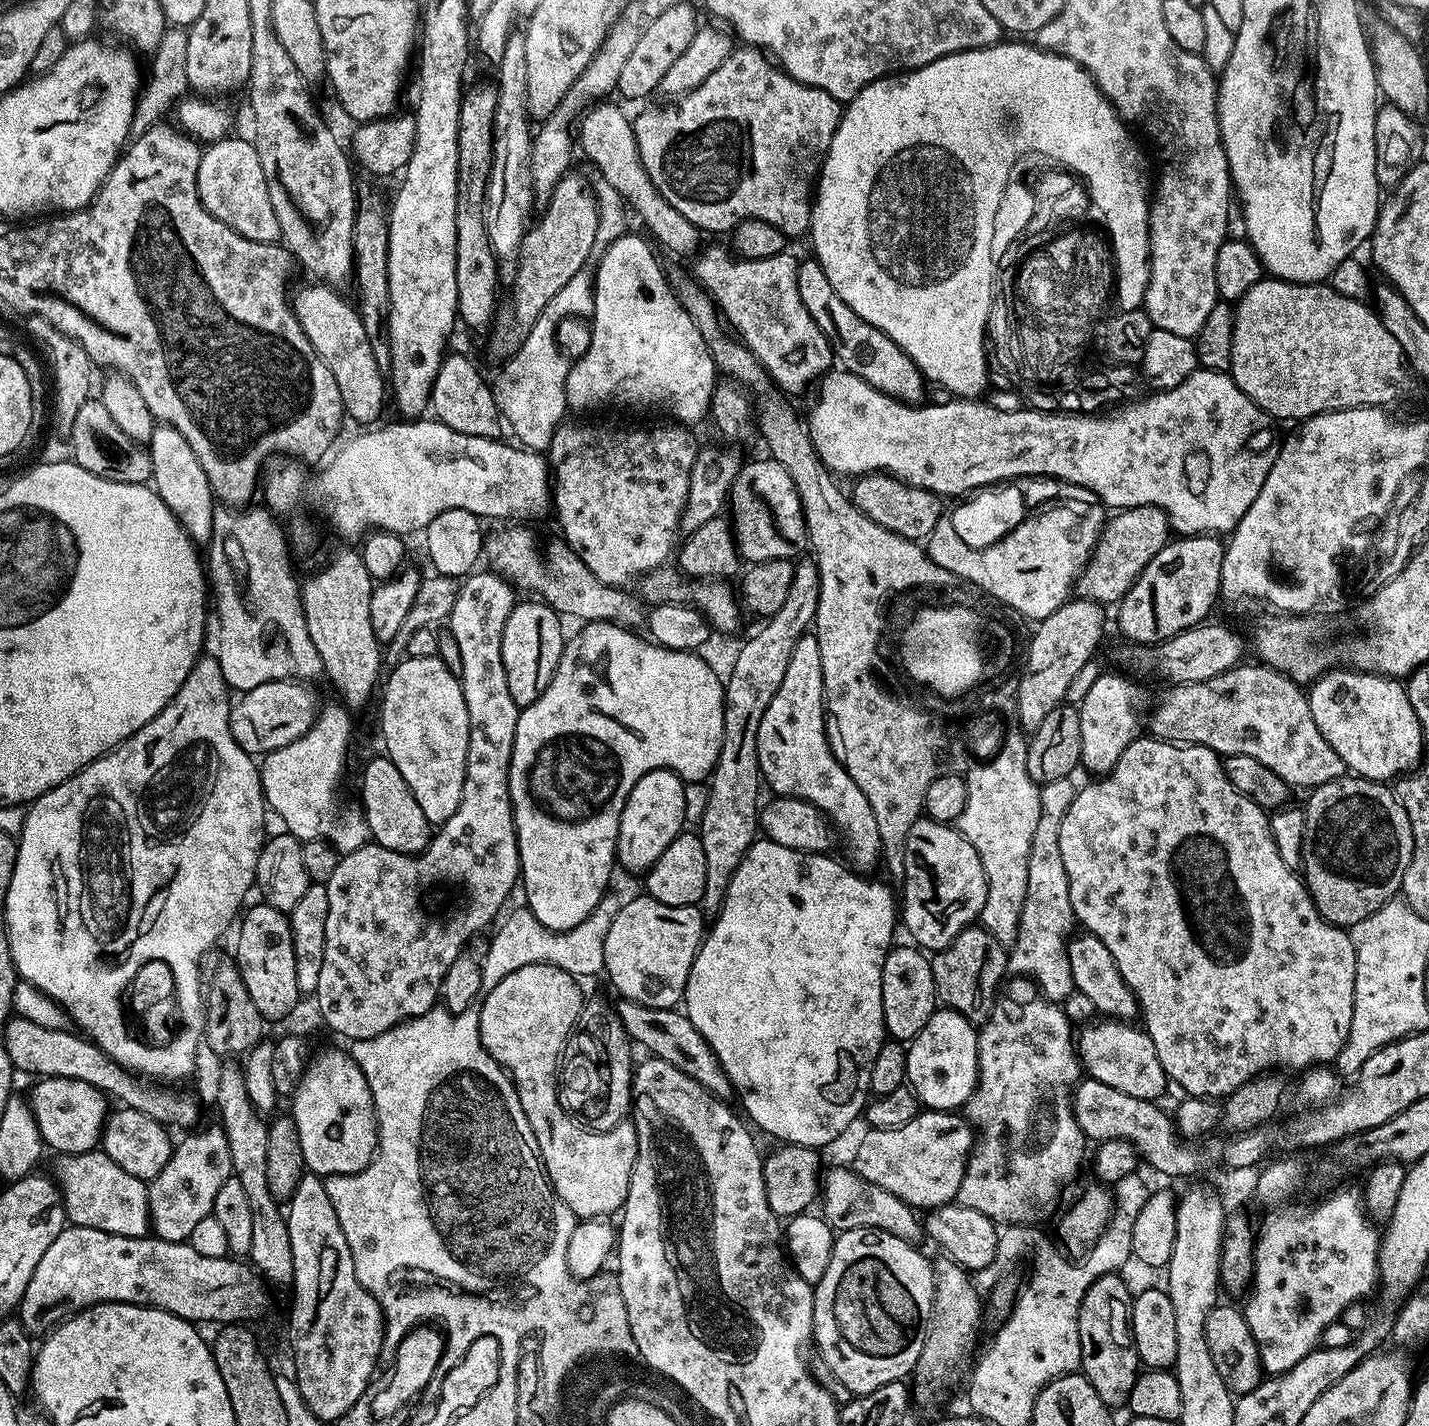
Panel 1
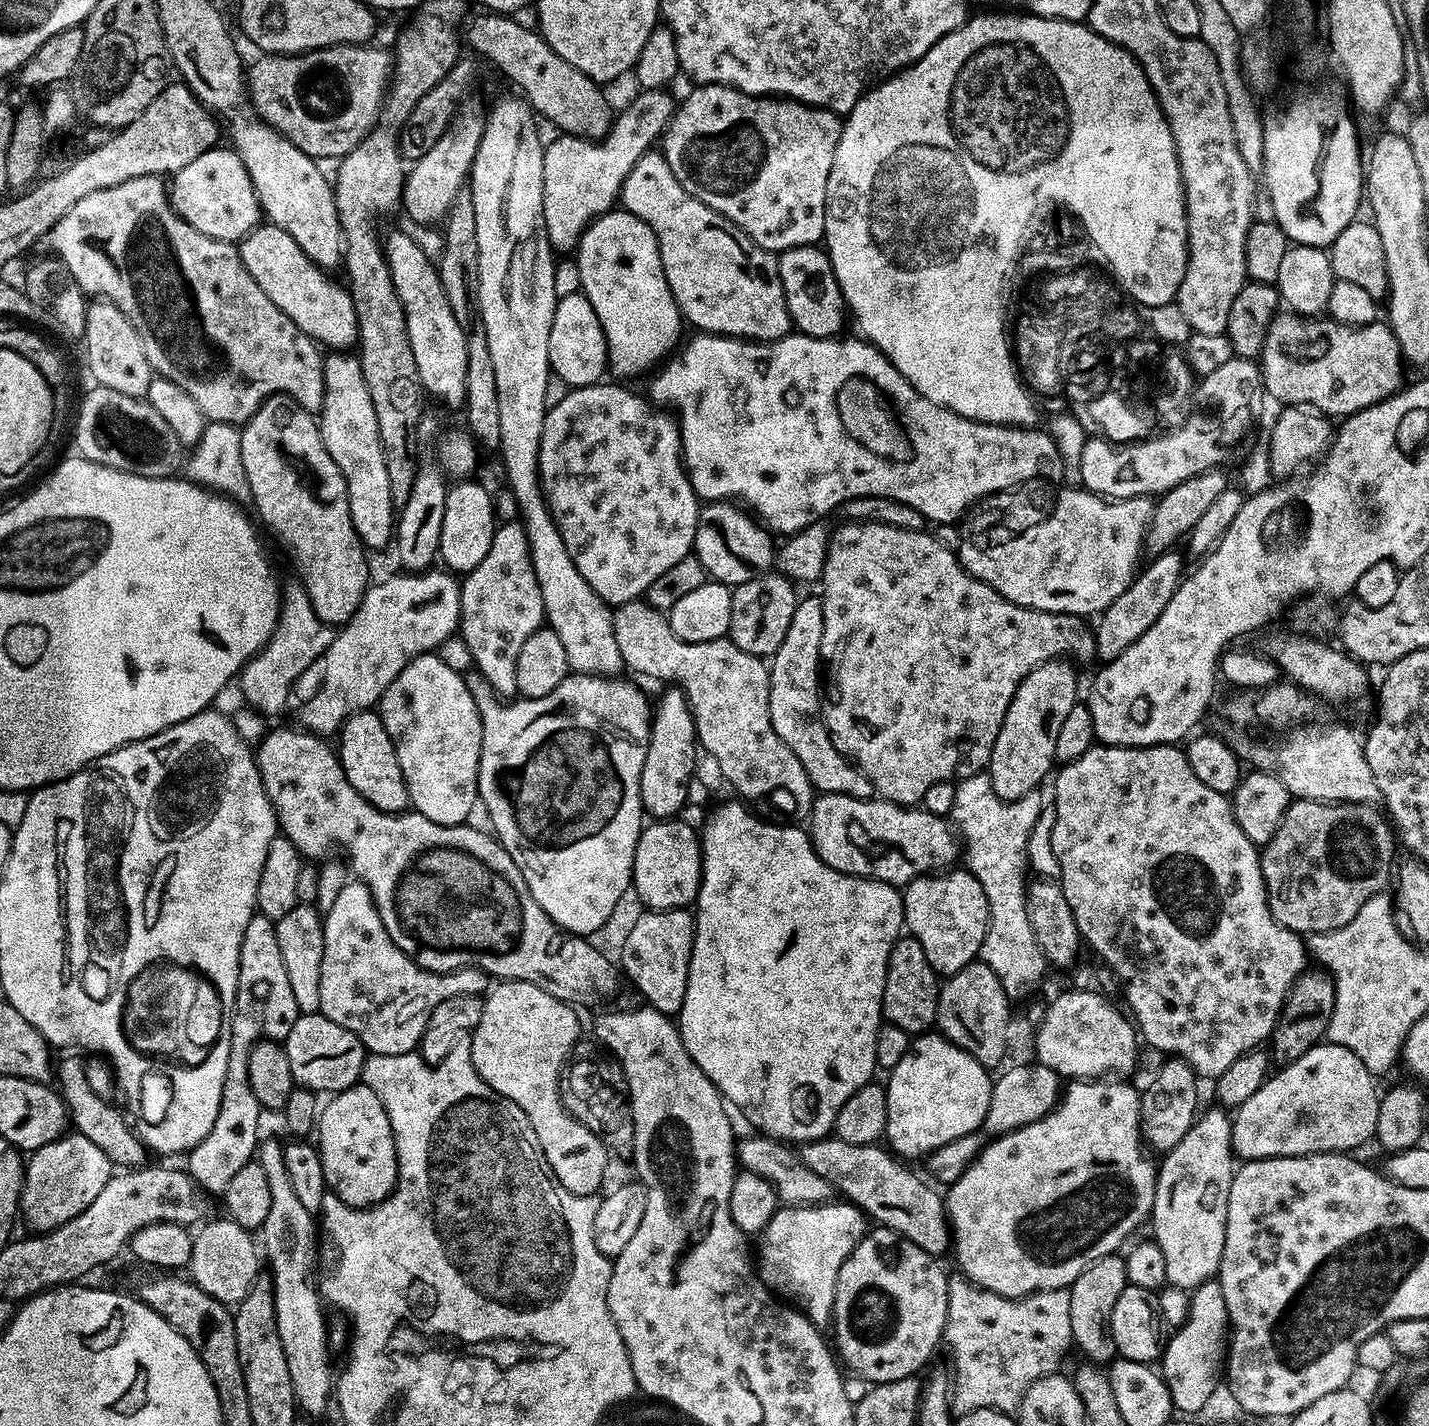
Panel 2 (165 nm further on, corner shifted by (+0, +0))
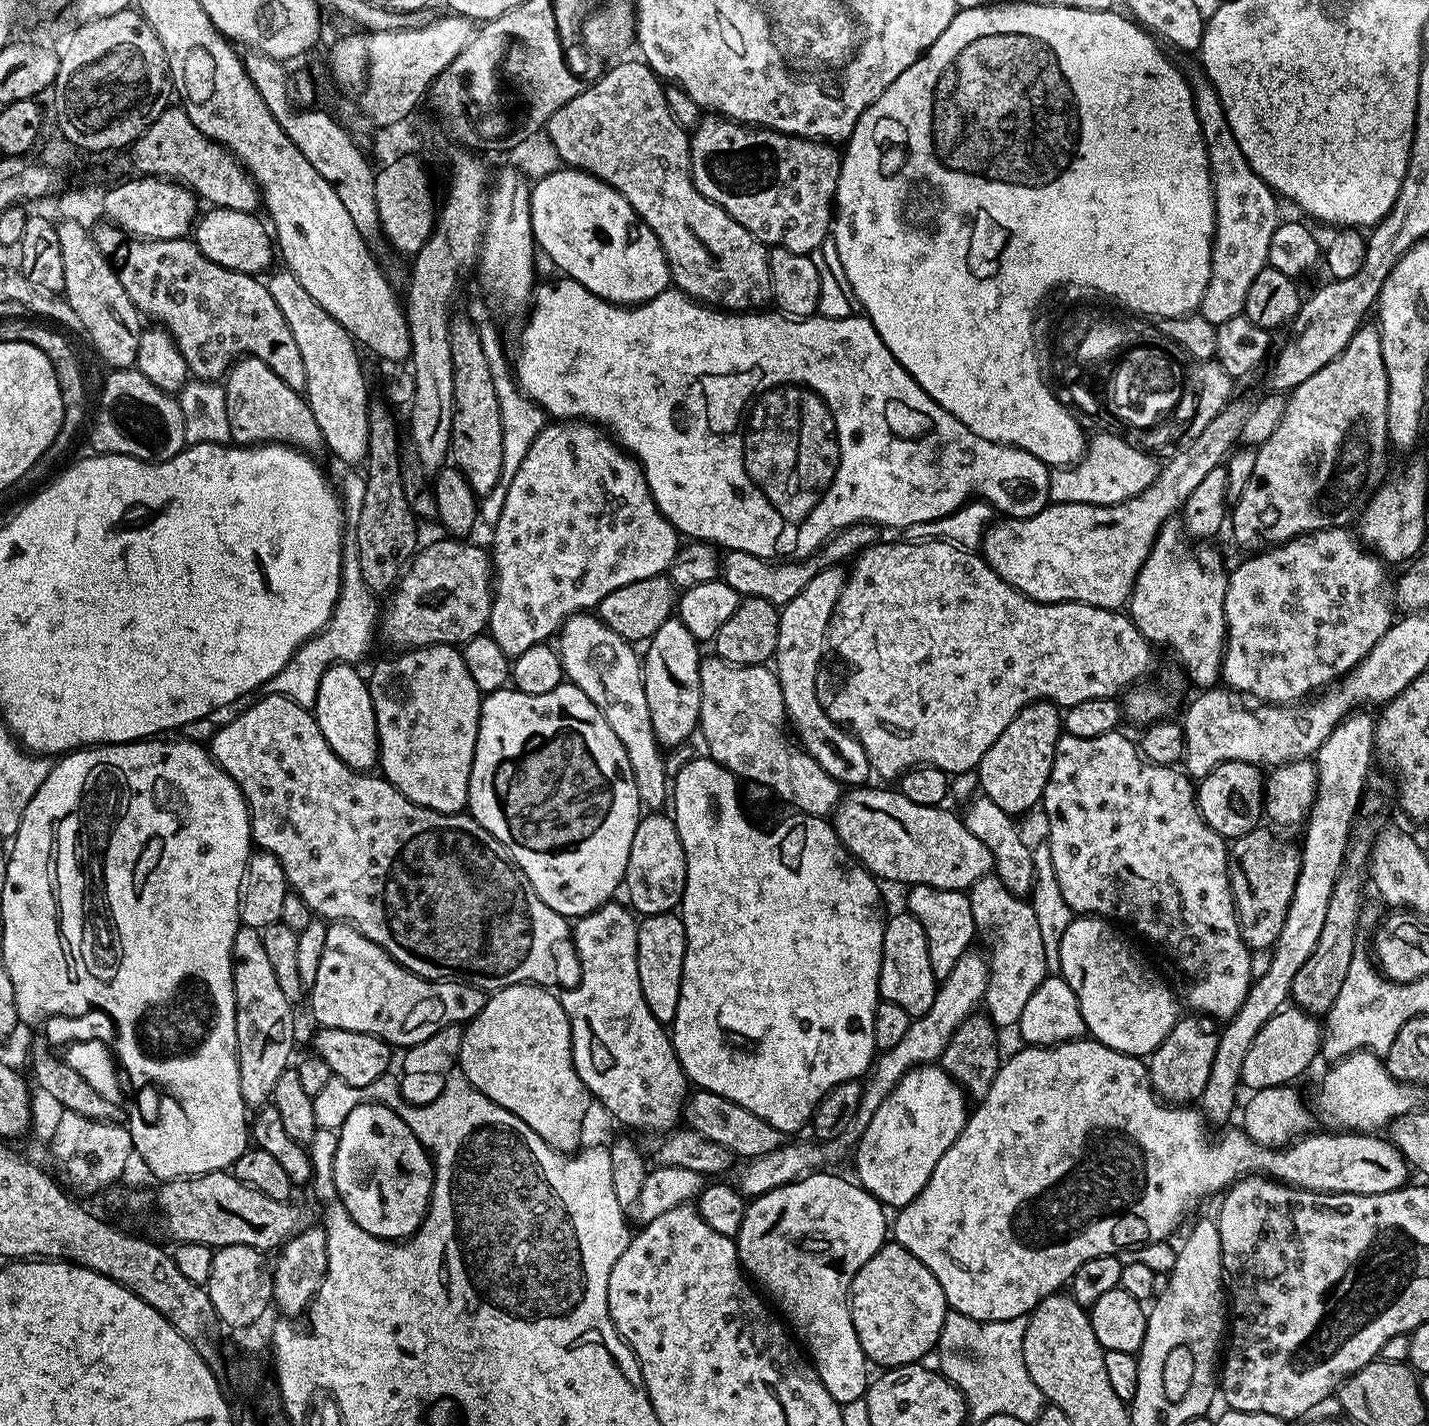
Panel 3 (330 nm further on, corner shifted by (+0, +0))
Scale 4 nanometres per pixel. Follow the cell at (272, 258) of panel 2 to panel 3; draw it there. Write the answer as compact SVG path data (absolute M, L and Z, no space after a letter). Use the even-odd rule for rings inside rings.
M215 206L207 210L209 212L205 216L203 213L195 221L194 243L198 246L198 250L202 250L202 254L206 254L206 258L210 258L210 262L218 262L218 266L230 270L253 274L267 273L273 267L271 264L272 256L274 260L274 236L269 225L259 220L259 215Z

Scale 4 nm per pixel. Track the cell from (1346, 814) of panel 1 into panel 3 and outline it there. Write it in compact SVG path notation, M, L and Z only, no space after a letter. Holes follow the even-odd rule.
M1257 826L1253 832L1248 832L1237 840L1231 841L1228 850L1228 881L1232 887L1232 901L1236 907L1236 917L1240 933L1249 949L1271 949L1278 934L1282 934L1282 922L1286 922L1286 910L1292 901L1294 886L1300 873L1301 849L1275 836L1275 831L1267 832L1264 826Z

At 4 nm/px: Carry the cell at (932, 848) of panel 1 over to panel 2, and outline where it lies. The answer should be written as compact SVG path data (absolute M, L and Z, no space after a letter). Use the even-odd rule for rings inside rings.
M956 866L939 874L918 876L903 889L902 903L907 931L919 942L922 950L926 950L926 962L930 962L930 966L941 977L953 976L979 957L980 947L988 929L988 903L986 890L982 890L982 882L978 882L972 872Z

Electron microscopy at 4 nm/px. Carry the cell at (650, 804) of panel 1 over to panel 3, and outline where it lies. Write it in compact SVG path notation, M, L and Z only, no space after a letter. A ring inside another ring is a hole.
M678 618L662 622L662 626L647 641L648 653L642 656L646 706L650 706L650 722L654 726L656 743L665 749L676 748L697 731L700 723L700 662L701 645Z

